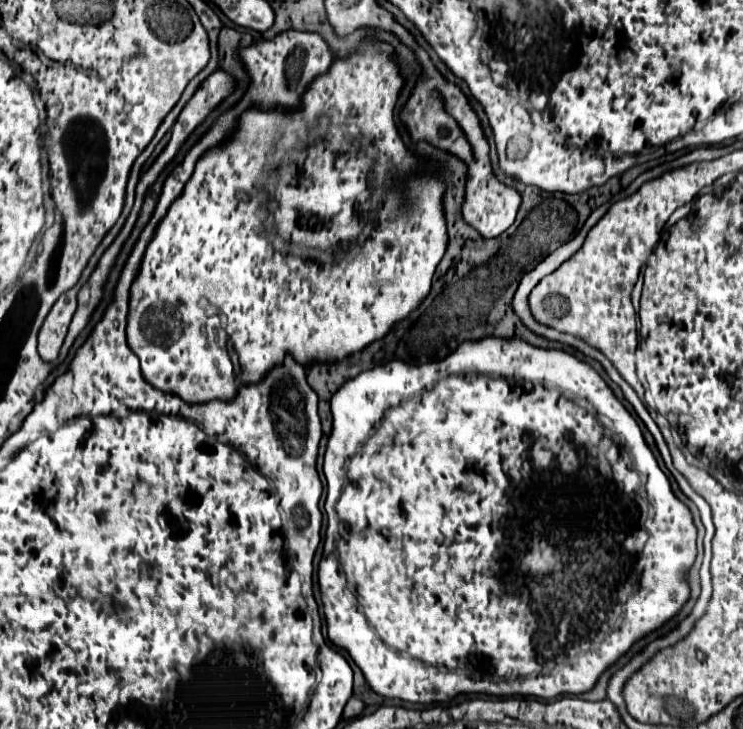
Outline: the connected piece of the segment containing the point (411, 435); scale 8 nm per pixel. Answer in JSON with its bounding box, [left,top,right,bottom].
[317,337,697,703]

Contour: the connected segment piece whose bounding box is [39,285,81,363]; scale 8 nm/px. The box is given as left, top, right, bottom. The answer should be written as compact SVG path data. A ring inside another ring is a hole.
M81 285L73 287L71 293L65 293L57 299L57 303L53 305L53 309L49 311L41 331L39 331L39 355L43 361L51 363L59 357L59 351L63 347L69 323L75 315L77 309L77 293L79 293Z

